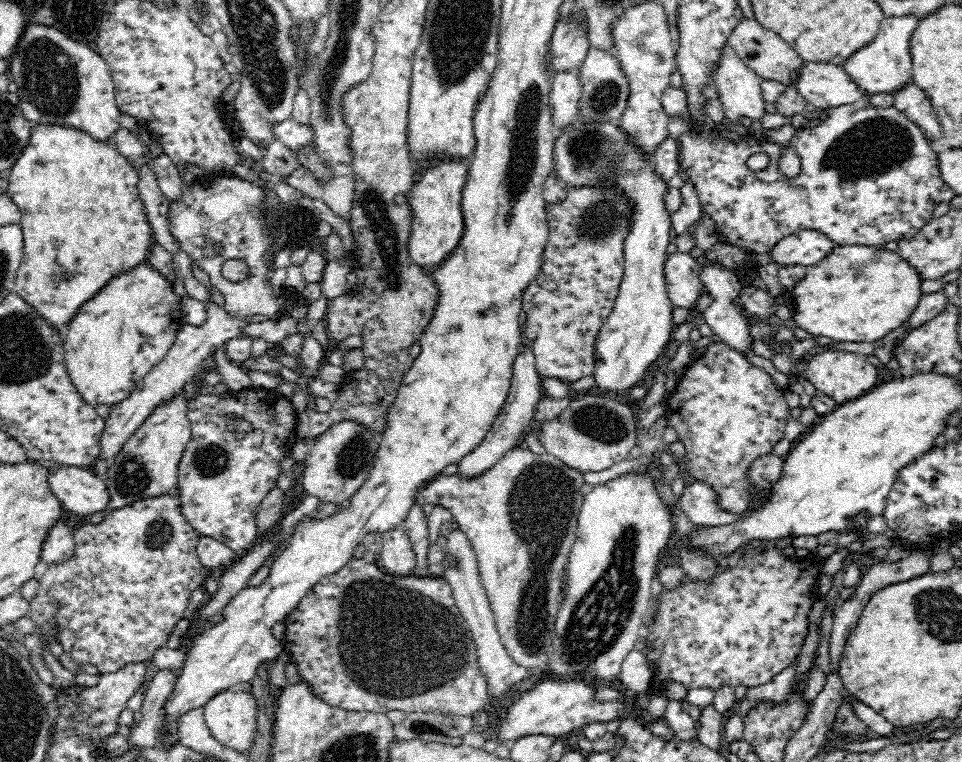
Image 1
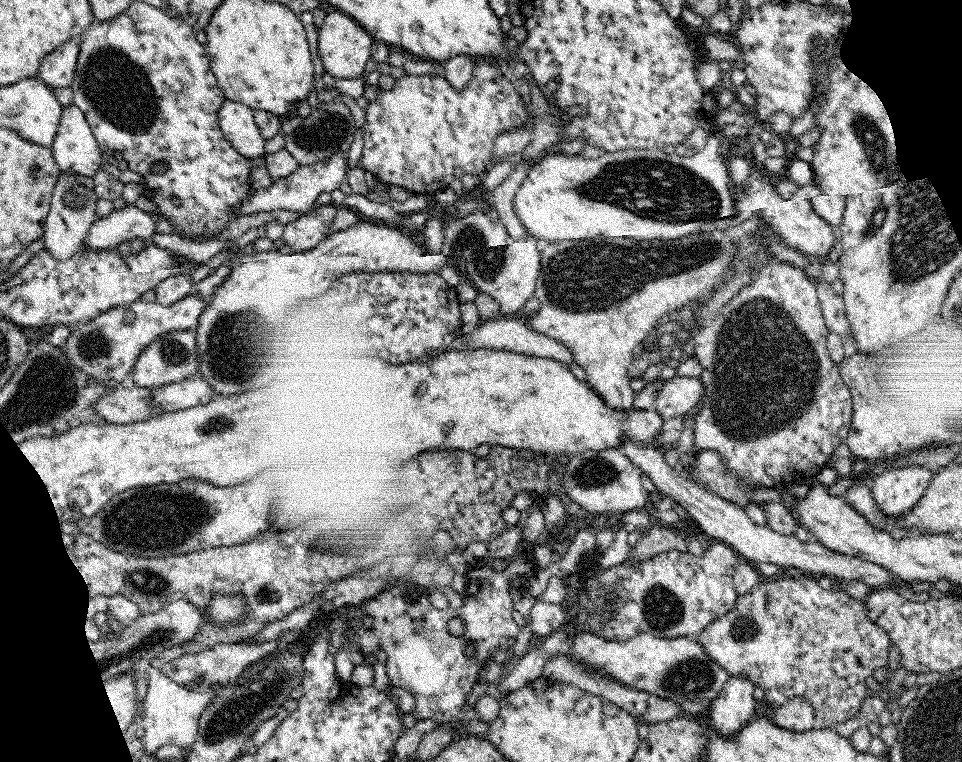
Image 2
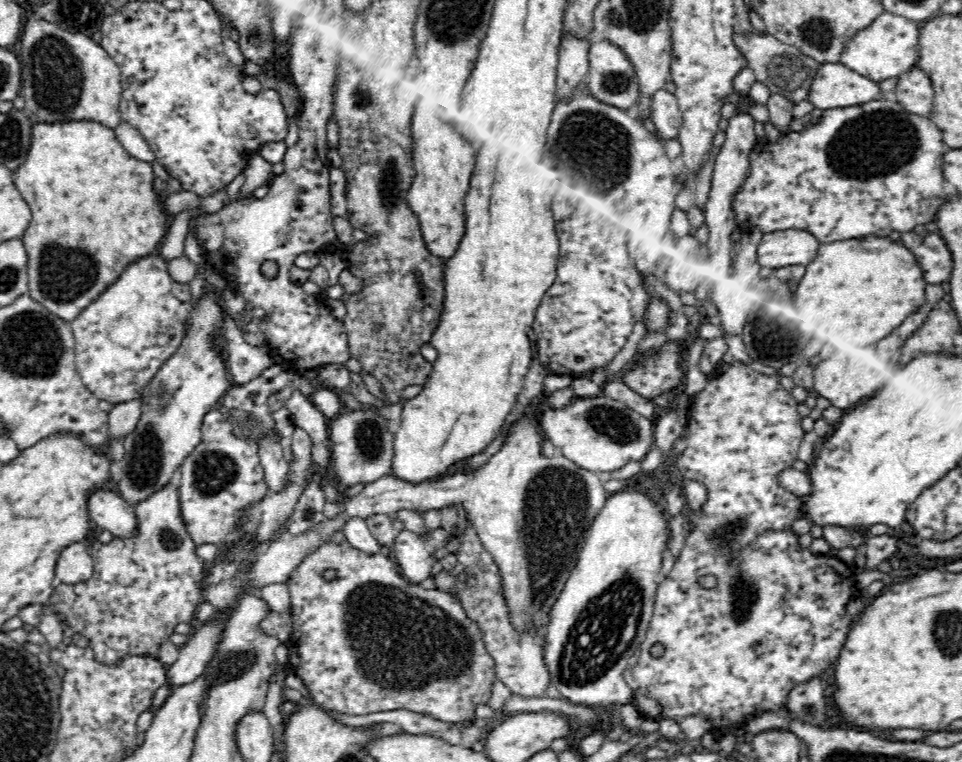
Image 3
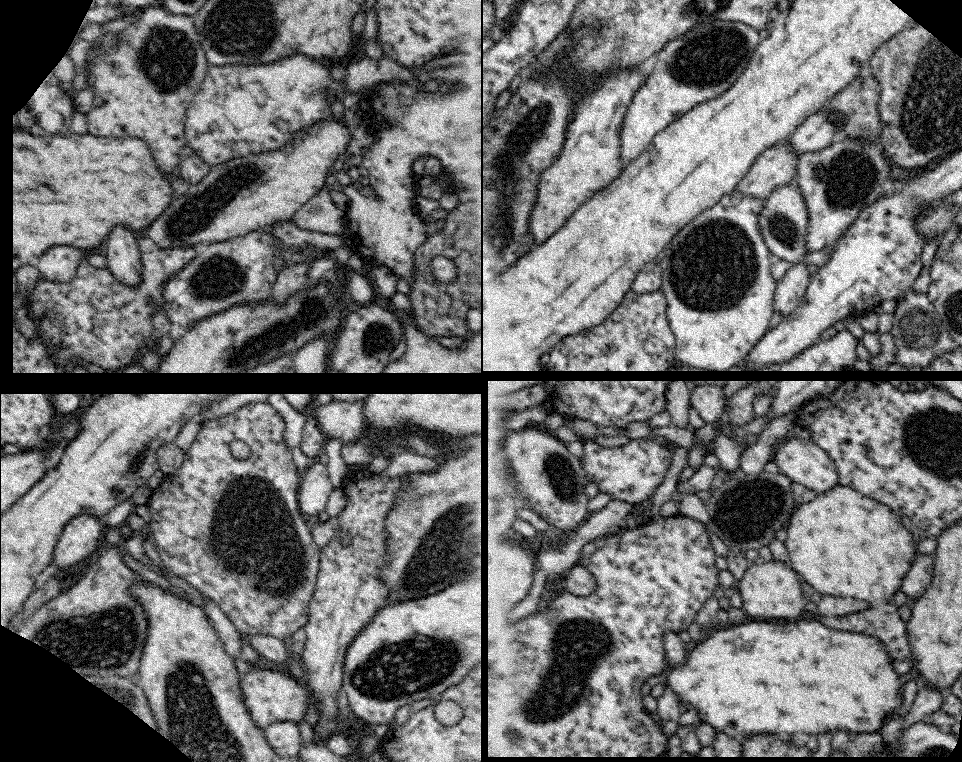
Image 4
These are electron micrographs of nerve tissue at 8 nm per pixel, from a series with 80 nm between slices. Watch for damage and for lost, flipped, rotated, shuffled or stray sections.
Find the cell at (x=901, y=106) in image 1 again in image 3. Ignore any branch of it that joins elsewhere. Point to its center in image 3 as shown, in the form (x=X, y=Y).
(x=914, y=91)

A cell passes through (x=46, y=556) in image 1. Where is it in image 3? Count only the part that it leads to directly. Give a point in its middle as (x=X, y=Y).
(x=75, y=565)

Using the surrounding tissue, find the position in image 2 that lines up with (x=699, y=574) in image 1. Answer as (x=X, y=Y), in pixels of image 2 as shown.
(x=578, y=112)

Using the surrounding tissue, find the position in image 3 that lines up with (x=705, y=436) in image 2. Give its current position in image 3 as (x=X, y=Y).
(x=363, y=567)

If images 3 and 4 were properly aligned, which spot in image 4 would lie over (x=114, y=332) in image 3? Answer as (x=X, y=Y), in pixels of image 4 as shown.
(x=236, y=101)

